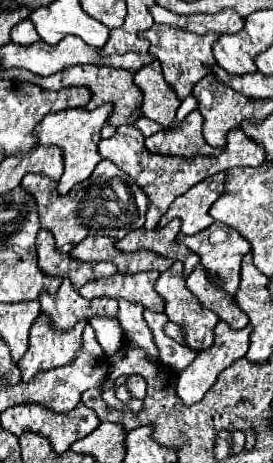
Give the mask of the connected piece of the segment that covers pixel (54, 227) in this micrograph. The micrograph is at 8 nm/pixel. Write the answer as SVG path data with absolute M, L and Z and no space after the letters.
M102 160L94 168L92 176L74 186L66 196L58 194L56 182L52 178L38 174L26 174L22 178L22 188L36 198L40 224L42 228L52 230L56 238L56 248L60 252L70 252L86 236L104 234L116 240L124 238L128 232L144 226L146 210L150 206L150 200L142 192L142 188L110 160Z

